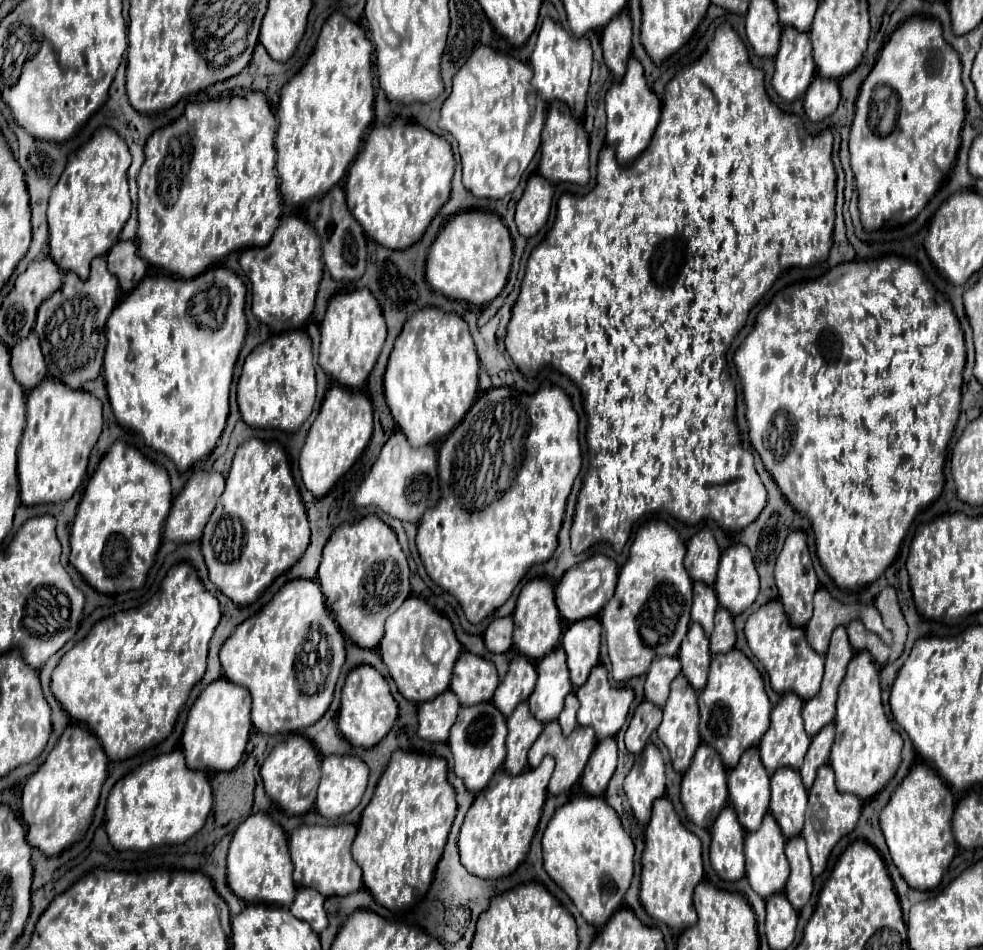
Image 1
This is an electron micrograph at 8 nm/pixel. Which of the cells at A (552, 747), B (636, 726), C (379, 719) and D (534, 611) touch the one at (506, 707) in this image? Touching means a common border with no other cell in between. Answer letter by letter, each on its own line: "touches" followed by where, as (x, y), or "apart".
A: apart
B: apart
C: apart
D: touches (525, 656)

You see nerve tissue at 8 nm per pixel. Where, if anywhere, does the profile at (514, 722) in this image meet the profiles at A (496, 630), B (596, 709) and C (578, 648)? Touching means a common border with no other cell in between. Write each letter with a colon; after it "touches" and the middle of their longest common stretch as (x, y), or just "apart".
A: apart
B: apart
C: apart

